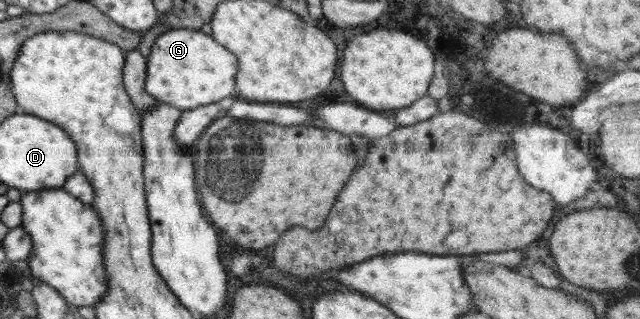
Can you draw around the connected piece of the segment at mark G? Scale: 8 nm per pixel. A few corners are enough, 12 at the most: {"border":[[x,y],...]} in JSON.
{"border":[[169,29],[145,89],[183,112],[229,97],[238,59],[210,35]]}

